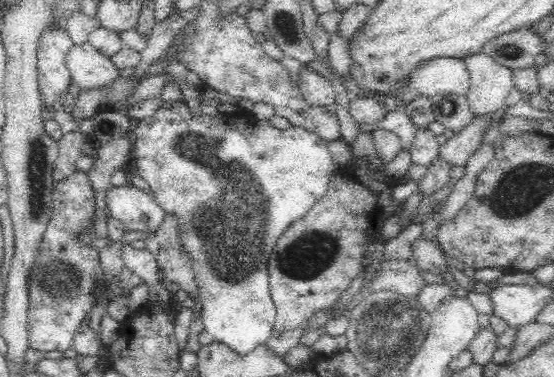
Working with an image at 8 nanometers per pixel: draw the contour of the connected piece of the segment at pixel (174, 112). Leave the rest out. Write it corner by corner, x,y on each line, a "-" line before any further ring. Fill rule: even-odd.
177,104
172,108
161,108
153,115
135,122
133,127
133,153
137,160
139,177
143,178
151,187
155,203
166,213
179,218
180,242
189,252
193,260
193,272
197,281
198,293
202,301
202,322
205,331
211,335
213,341
223,343
233,352
244,356
256,347
263,345
273,333
275,321
275,304
270,297
268,259
275,247
275,241
281,237
281,233
289,227
289,223
302,219
309,209
328,191
329,183
336,177
333,157
329,152
327,142
304,128
291,126
289,129
274,129
269,120
259,120
252,113
243,109
226,109
222,116
210,117
206,114
191,117
191,110
187,104

